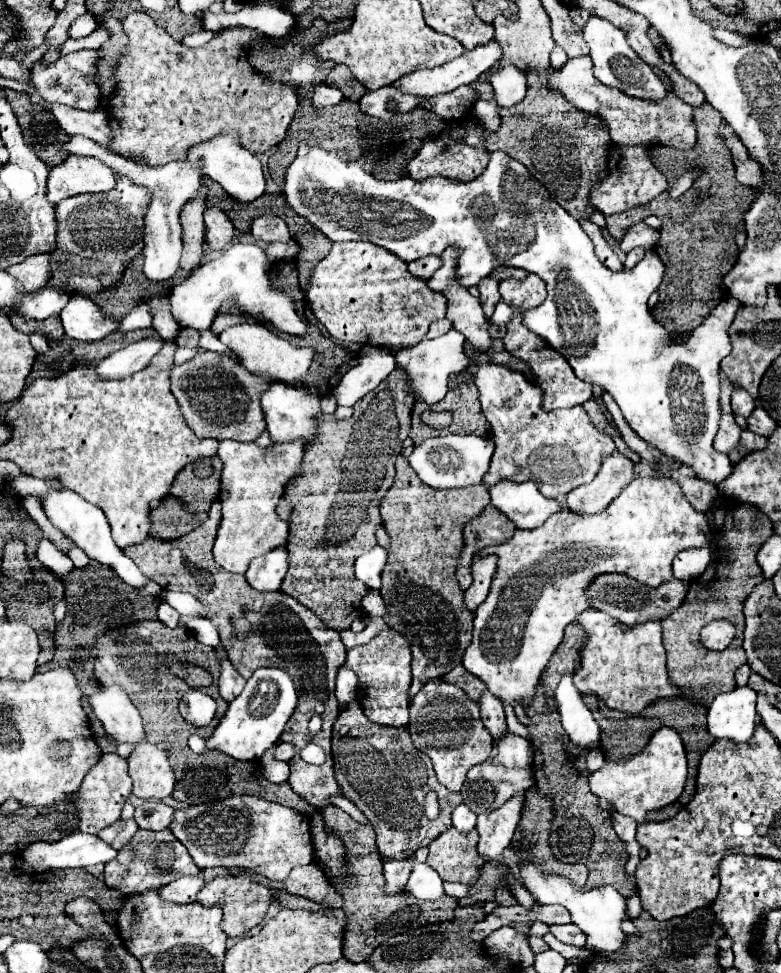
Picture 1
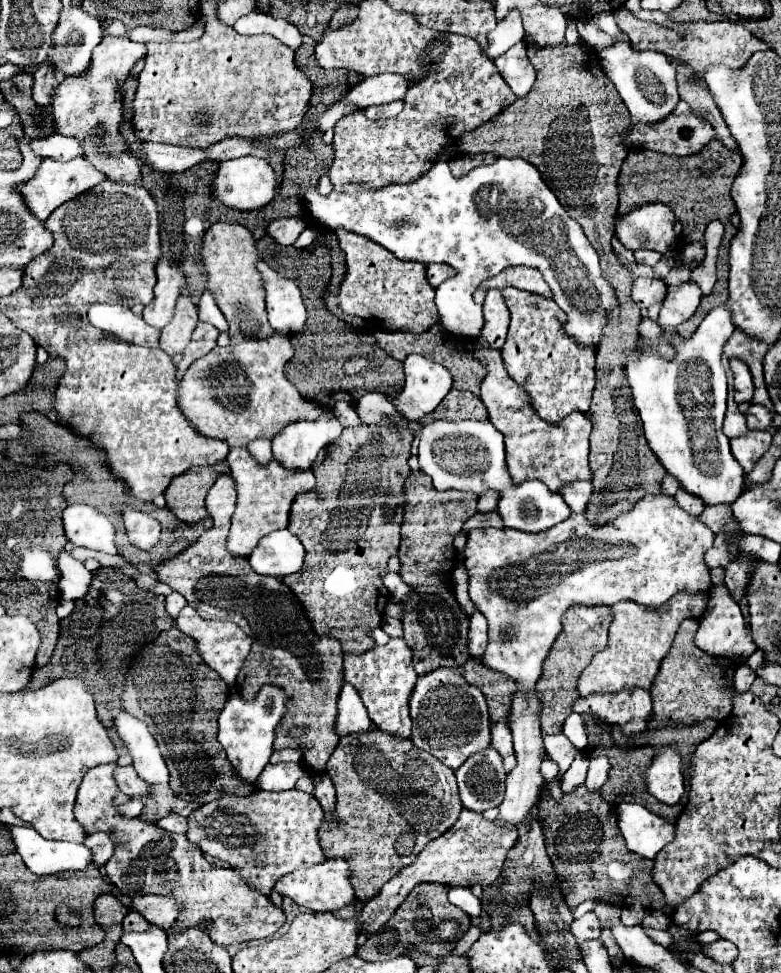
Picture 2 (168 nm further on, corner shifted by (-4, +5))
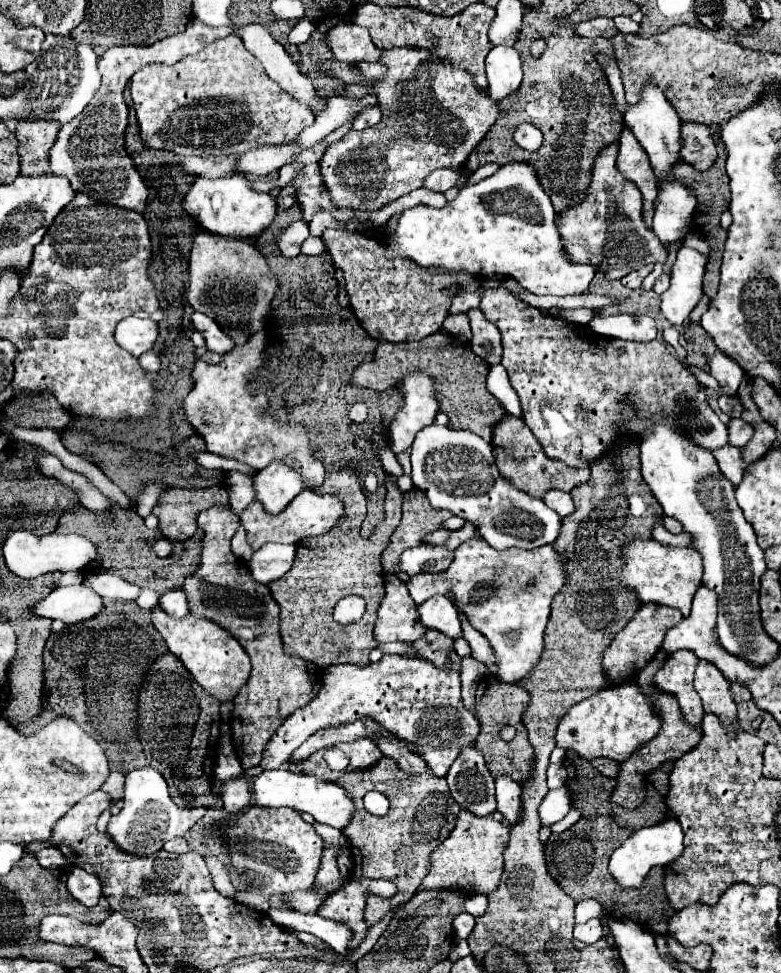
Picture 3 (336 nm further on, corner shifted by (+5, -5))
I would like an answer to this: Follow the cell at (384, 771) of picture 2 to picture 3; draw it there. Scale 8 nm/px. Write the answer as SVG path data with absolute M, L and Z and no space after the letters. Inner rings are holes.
M381 757L375 765L355 773L343 773L337 781L339 787L347 789L349 797L355 803L353 817L349 825L343 829L343 835L349 839L349 849L355 859L353 879L389 879L397 885L395 897L377 897L369 895L363 917L367 925L375 925L387 909L407 903L415 891L419 881L427 875L427 857L429 853L451 833L455 827L455 817L461 811L455 799L449 793L447 779L435 777L433 773L417 773L409 775L403 771L391 757ZM367 791L383 793L389 803L389 815L373 817L363 809L363 797Z

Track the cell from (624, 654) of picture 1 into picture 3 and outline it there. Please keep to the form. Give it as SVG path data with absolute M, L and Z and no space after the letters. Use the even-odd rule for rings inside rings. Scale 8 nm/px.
M641 605L635 611L633 619L615 635L615 639L603 653L603 673L605 673L605 679L609 681L609 685L617 687L623 683L633 683L637 679L637 675L641 673L641 669L661 649L665 633L671 627L675 627L681 619L683 619L683 615L677 609L663 607L663 605Z

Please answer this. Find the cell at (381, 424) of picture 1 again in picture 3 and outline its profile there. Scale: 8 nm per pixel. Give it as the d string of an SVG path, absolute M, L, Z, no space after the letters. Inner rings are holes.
M355 469L325 473L323 485L319 485L315 493L329 493L339 497L345 515L339 519L339 523L331 527L331 533L301 539L297 543L297 555L291 571L269 585L273 599L281 607L281 637L285 653L301 657L321 667L335 663L353 663L365 667L369 663L369 653L377 647L373 625L385 593L385 577L381 575L381 553L389 545L389 537L401 521L403 493L397 487L395 475L387 473L383 529L375 529L369 539L363 539L359 535L361 523L365 521L367 504L361 479L355 473ZM347 595L359 595L367 603L363 617L355 625L339 625L333 619L333 607ZM343 647L347 647L347 653L341 653Z

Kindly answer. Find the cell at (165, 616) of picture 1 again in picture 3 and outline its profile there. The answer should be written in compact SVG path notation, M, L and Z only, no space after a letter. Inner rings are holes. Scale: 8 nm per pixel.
M173 589L173 591L167 591L161 601L159 601L159 607L169 615L169 617L185 617L189 613L187 609L187 597L181 589Z

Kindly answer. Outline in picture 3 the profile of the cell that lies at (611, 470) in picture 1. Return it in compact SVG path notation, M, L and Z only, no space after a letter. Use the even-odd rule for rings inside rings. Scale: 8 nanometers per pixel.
M555 489L553 491L547 491L545 497L543 497L543 501L551 509L555 509L561 517L567 517L567 515L571 515L571 511L575 511L575 503L573 503L571 495L565 493L565 491L555 491Z

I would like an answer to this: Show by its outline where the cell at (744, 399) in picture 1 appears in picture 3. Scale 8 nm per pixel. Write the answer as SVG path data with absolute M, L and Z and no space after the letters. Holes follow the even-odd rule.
M719 351L709 359L709 365L711 365L711 375L717 379L721 391L729 397L735 397L737 387L743 379L743 369L733 359L729 359Z

